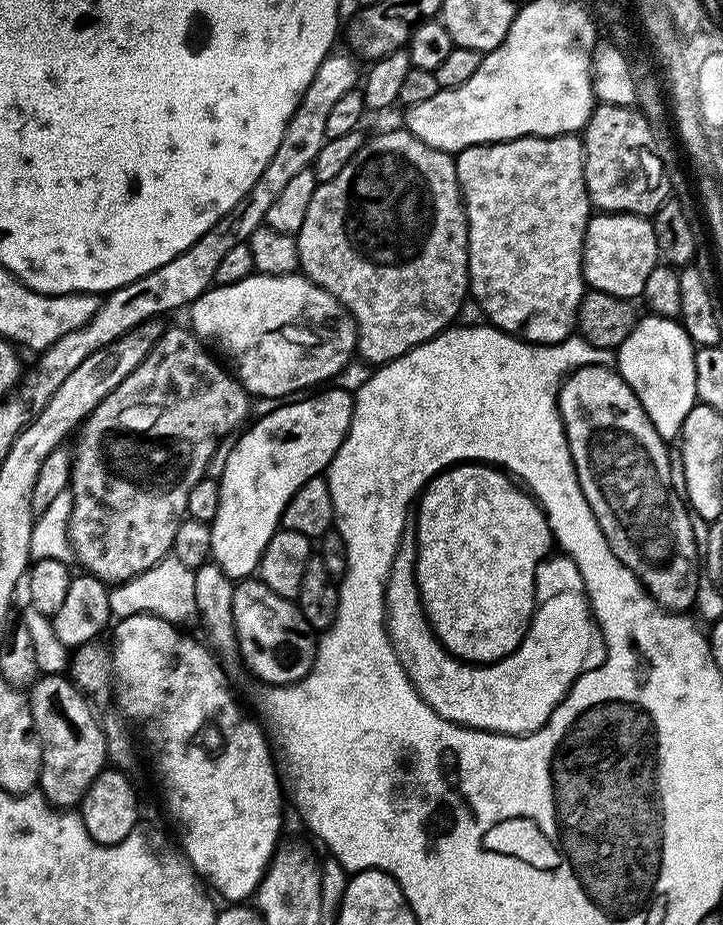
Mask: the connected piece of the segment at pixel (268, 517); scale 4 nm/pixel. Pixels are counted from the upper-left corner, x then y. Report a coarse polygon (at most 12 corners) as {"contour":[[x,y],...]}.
{"contour":[[335,386],[253,419],[218,473],[212,560],[259,569],[350,430]]}

